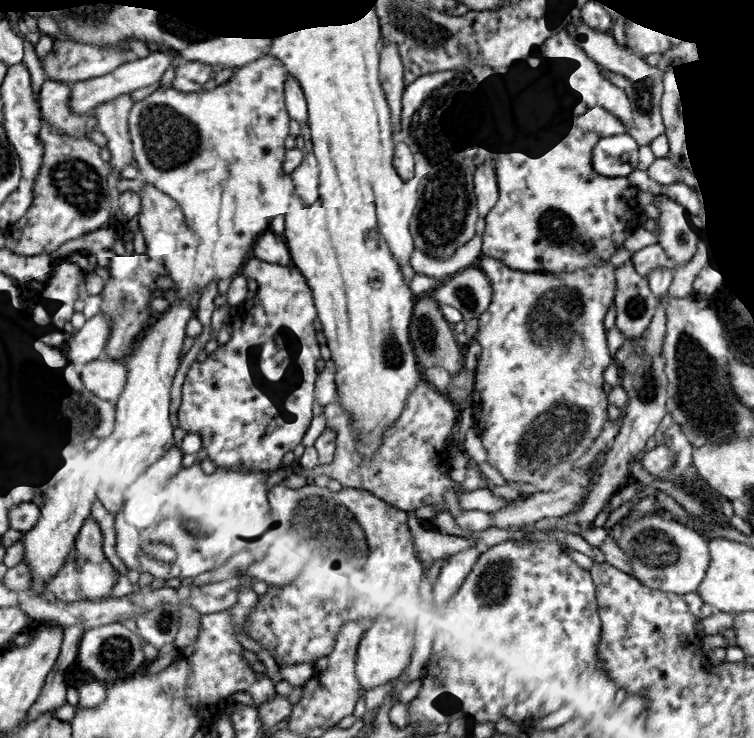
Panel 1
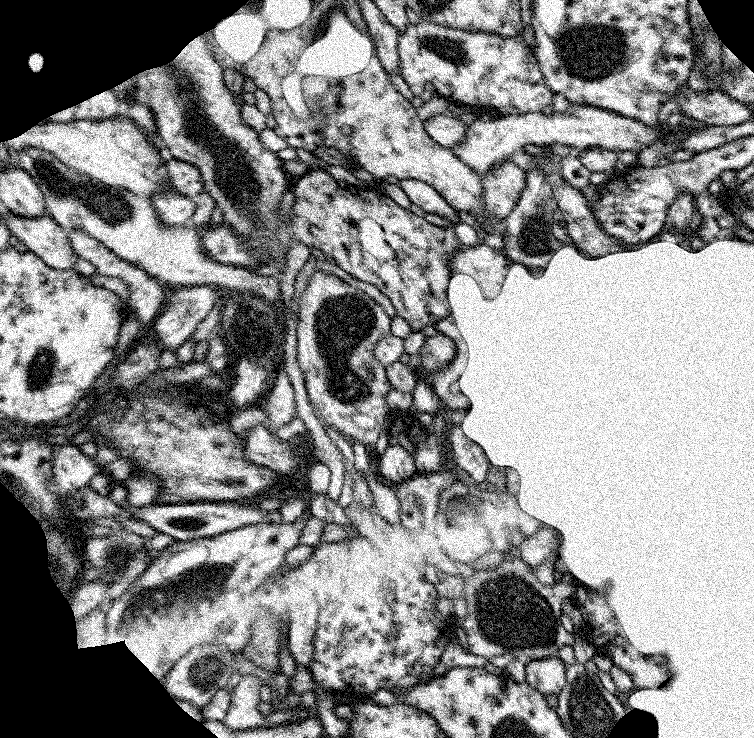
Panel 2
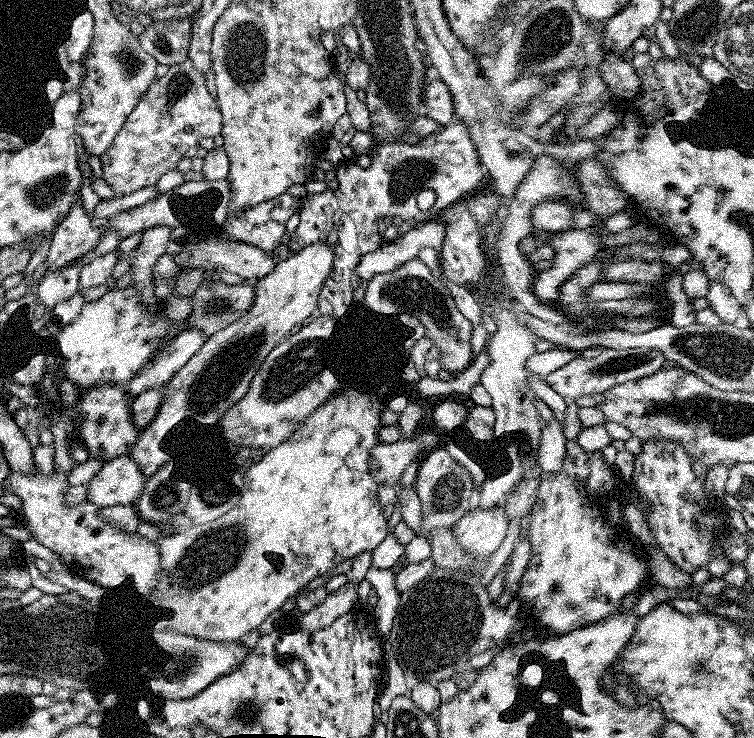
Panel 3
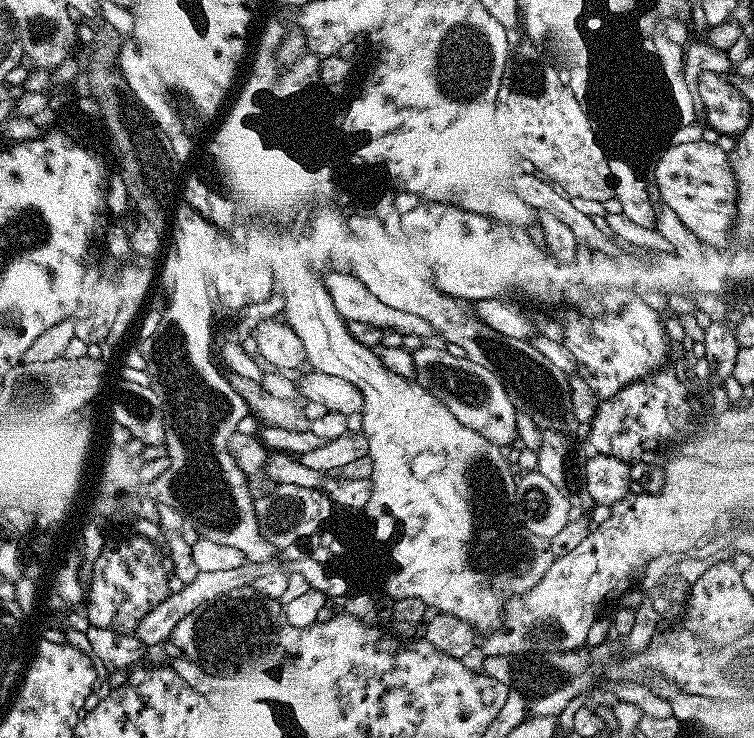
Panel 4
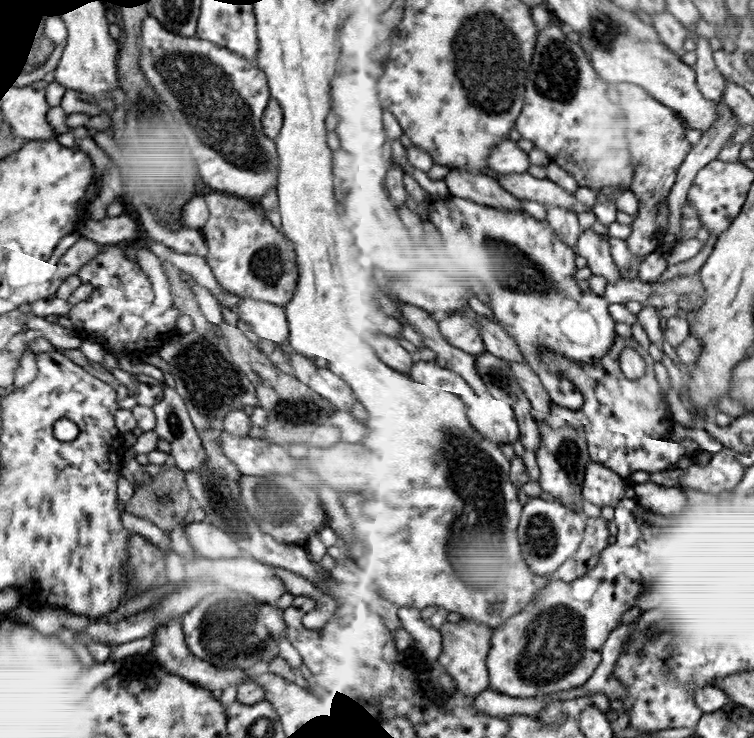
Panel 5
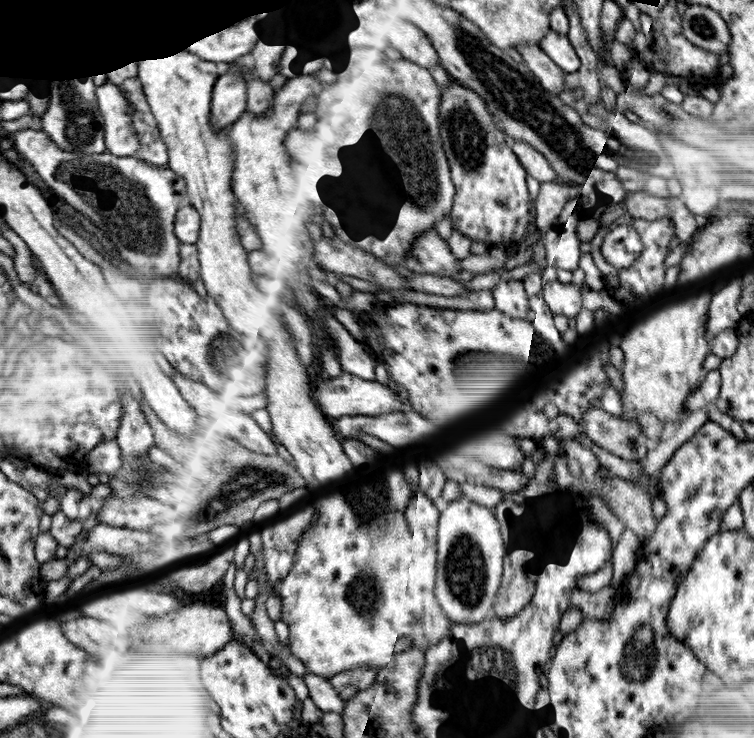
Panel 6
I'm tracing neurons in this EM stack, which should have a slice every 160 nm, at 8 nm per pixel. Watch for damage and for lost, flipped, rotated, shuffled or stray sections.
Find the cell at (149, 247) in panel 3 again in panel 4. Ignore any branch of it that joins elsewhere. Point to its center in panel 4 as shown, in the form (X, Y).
(559, 239)

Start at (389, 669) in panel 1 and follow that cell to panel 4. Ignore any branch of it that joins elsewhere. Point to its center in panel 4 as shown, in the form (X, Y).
(209, 556)

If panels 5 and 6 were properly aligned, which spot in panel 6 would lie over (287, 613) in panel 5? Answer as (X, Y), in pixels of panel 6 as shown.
(205, 661)

